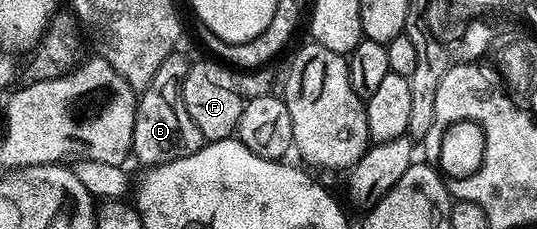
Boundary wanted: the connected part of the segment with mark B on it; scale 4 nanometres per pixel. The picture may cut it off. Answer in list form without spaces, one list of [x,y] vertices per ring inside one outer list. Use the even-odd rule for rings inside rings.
[[[175,51],[160,63],[156,75],[152,75],[152,83],[141,90],[138,106],[134,116],[133,160],[138,160],[142,167],[153,167],[172,163],[176,159],[184,159],[203,147],[200,127],[192,123],[192,115],[188,115],[188,107],[182,102],[182,84],[188,75],[191,58],[186,58],[182,51]]]

